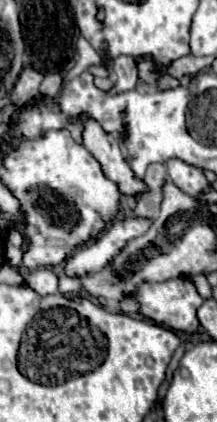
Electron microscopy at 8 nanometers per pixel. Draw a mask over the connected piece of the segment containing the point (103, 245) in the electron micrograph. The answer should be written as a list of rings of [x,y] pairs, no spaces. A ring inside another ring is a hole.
[[[126,217],[110,223],[104,229],[104,235],[100,235],[100,239],[90,241],[84,249],[76,249],[66,259],[64,273],[68,277],[84,277],[102,271],[114,261],[114,257],[122,253],[130,239],[144,235],[152,227],[152,223],[154,219],[144,217]]]

